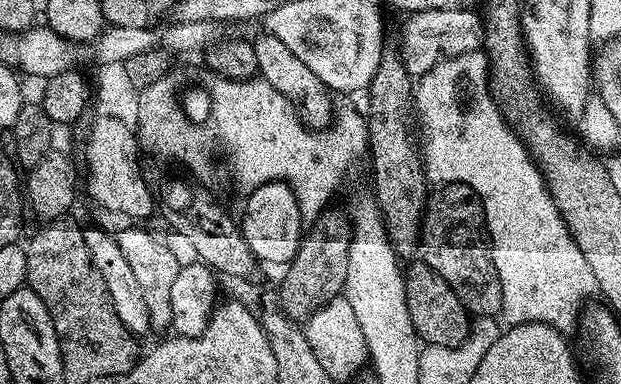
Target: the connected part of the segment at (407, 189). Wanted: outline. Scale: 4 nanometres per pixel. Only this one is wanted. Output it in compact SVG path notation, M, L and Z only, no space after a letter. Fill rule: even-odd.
M385 53L379 61L379 67L375 71L374 79L370 81L367 90L369 96L369 111L368 111L368 125L369 125L369 149L368 154L373 155L373 191L371 191L372 198L377 200L377 208L381 210L381 220L385 222L385 232L389 234L389 240L393 246L393 250L397 252L398 256L405 257L418 250L419 236L421 234L421 217L425 210L425 201L427 198L427 190L425 191L425 175L433 182L433 185L444 185L446 183L464 183L474 195L477 195L481 202L485 204L485 225L487 228L487 239L491 244L491 254L493 257L493 264L497 270L497 276L501 282L503 289L503 305L501 306L500 318L504 320L509 327L518 327L524 323L551 323L558 331L562 333L569 333L569 330L577 323L577 314L581 311L581 306L588 301L592 295L598 294L597 282L595 281L595 273L591 273L591 265L587 265L587 257L583 257L583 252L579 249L579 245L575 245L573 235L567 229L567 225L563 221L563 217L559 213L559 209L555 205L555 201L551 197L549 187L545 184L545 178L541 175L541 170L538 169L537 163L533 160L533 156L529 154L529 150L525 148L523 140L517 136L517 132L510 127L505 120L495 121L494 119L473 119L473 123L461 123L461 143L441 143L441 151L437 151L437 147L429 147L429 155L422 159L418 148L413 148L413 139L409 133L406 120L411 115L411 104L415 99L415 83L414 80L407 73L407 69L403 65L400 54Z

